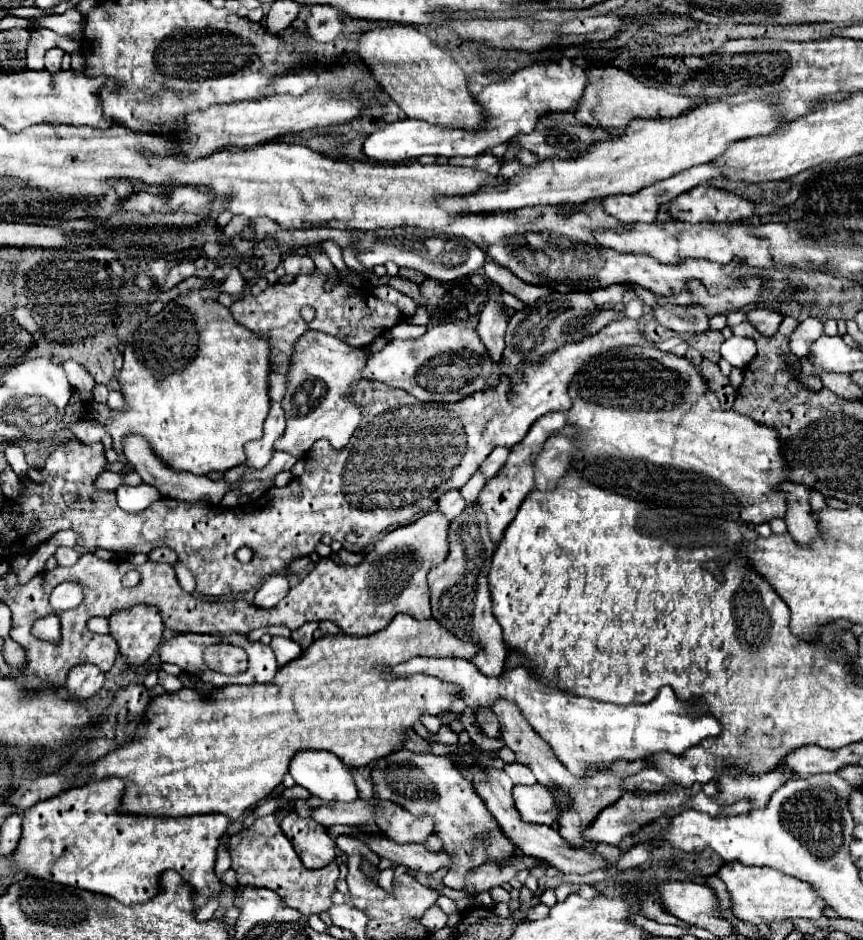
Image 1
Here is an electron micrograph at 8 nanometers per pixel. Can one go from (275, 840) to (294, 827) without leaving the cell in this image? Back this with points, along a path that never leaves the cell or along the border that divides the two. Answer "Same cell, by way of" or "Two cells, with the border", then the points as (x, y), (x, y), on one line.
Two cells, with the border (279, 821), (284, 834), (292, 842), (294, 850), (296, 850), (307, 869), (321, 869), (321, 867), (329, 865), (329, 861), (335, 859)

